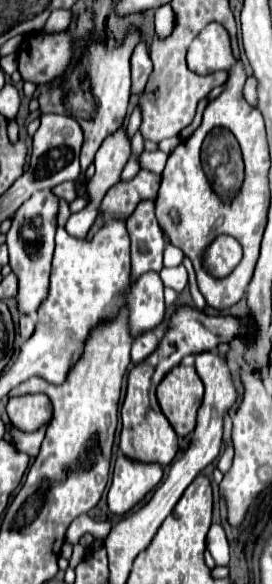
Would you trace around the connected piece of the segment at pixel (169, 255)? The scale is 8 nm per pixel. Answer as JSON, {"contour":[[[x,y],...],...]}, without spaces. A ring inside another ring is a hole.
{"contour":[[[174,245],[166,247],[166,251],[164,251],[164,267],[178,267],[178,265],[182,265],[182,259],[184,259],[182,249],[178,249]]]}

